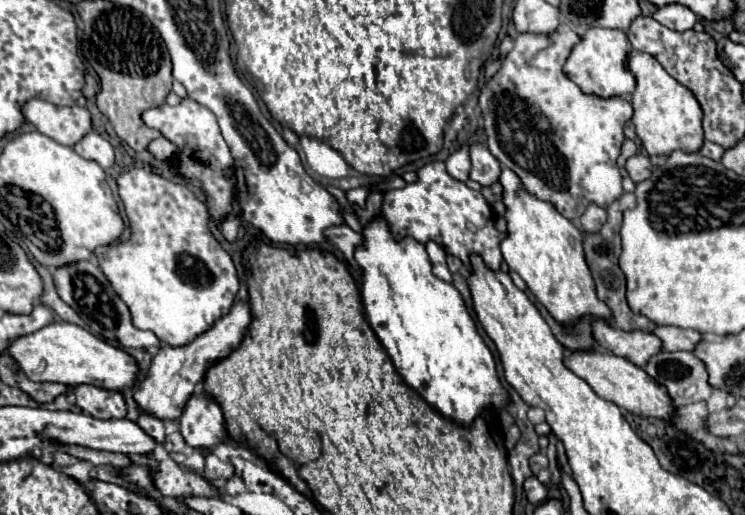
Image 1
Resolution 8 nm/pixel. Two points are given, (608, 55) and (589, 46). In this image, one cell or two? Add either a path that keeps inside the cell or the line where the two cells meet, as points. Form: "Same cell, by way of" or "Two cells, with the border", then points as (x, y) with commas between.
Same cell, by way of (601, 61)

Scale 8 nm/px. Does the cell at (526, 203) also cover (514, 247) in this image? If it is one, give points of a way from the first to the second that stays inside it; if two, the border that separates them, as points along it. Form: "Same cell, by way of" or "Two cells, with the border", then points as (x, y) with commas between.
Same cell, by way of (525, 219)

